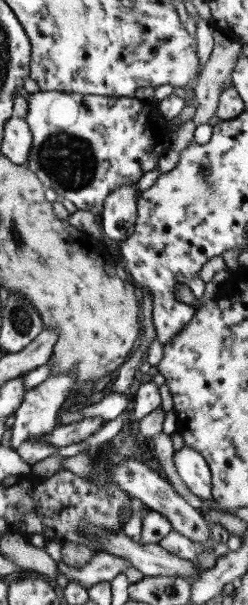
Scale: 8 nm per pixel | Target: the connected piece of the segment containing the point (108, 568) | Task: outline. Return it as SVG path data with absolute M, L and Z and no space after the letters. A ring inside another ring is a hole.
M94 553L92 559L82 567L70 567L64 561L57 562L57 572L66 575L68 580L80 582L84 588L89 589L98 582L111 582L121 572L132 566L126 558L106 553Z

